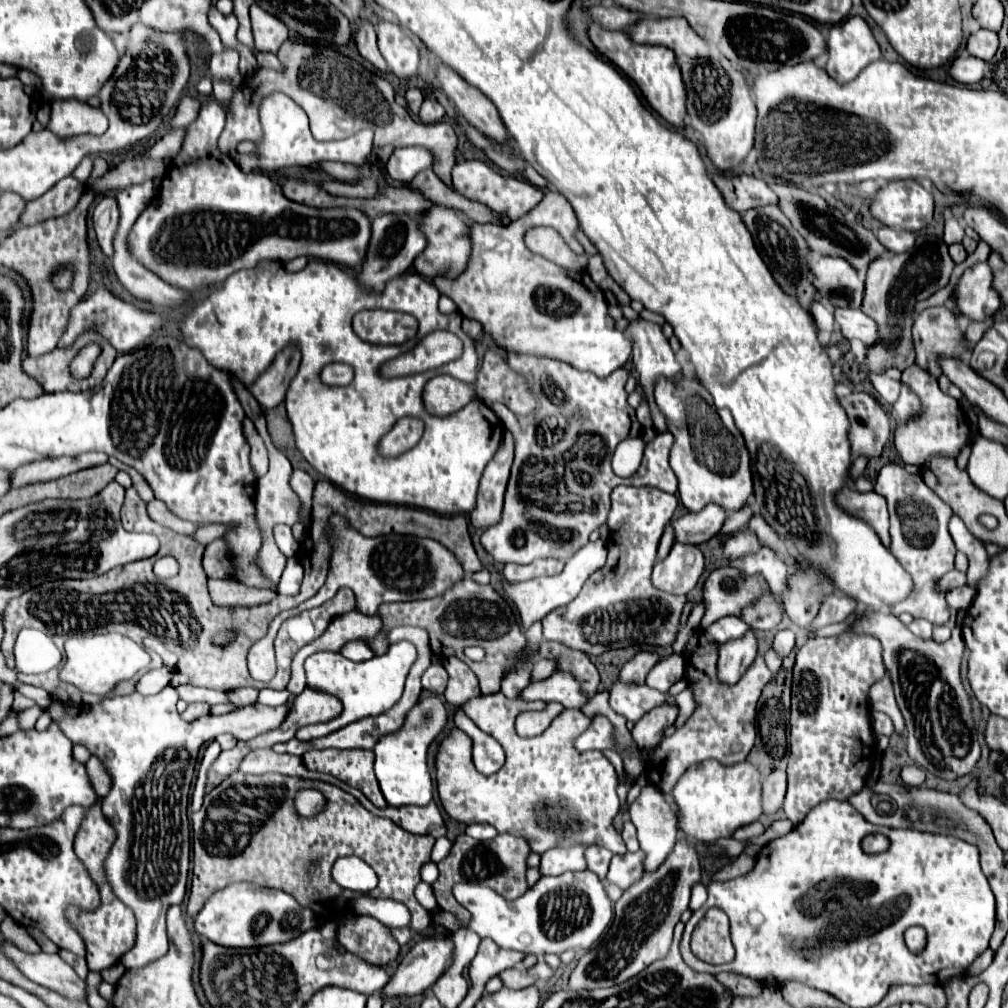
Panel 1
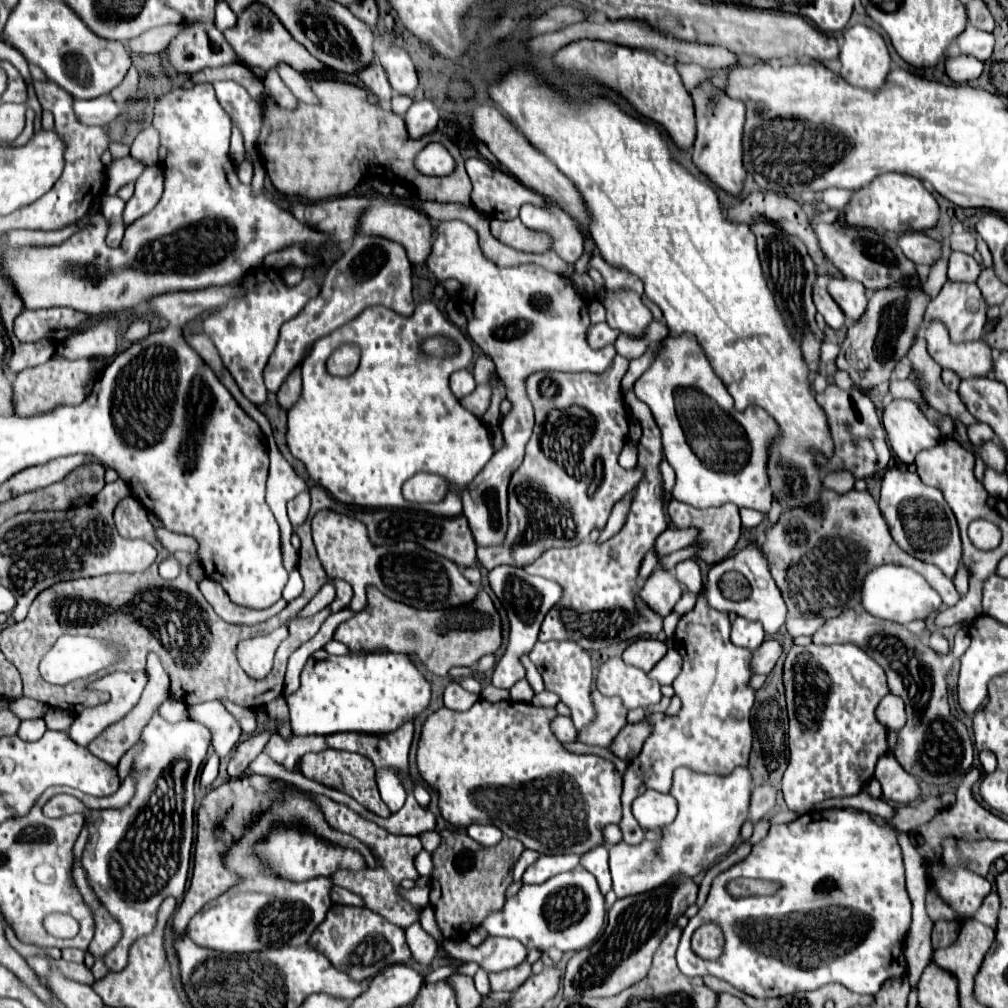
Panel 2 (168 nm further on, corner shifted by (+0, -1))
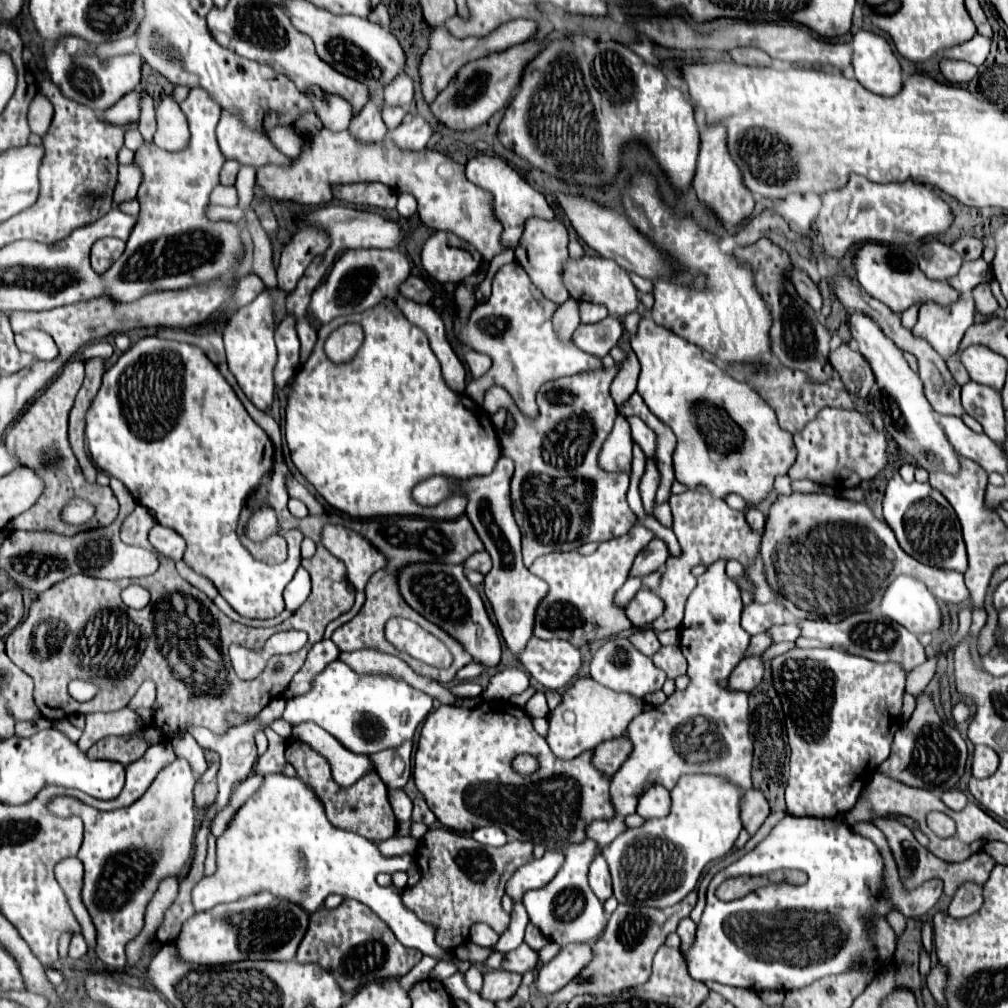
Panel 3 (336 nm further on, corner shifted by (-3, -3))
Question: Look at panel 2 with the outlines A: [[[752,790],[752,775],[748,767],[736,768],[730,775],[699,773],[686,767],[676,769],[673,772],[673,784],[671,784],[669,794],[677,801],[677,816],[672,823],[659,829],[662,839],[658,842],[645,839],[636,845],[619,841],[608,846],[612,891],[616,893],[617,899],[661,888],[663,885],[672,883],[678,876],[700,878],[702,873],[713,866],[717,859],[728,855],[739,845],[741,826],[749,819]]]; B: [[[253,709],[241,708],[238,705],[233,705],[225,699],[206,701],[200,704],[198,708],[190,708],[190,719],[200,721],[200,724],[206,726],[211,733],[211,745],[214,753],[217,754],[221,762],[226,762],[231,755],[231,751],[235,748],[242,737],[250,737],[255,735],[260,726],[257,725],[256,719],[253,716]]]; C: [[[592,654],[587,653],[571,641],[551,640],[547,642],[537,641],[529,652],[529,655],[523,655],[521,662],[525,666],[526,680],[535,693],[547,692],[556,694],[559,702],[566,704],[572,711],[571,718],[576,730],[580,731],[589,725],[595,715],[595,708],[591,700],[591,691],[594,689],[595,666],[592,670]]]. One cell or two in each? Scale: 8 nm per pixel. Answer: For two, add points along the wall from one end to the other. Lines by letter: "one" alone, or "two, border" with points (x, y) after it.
A: one
B: two, border (222, 700), (225, 707), (238, 720), (243, 735)
C: two, border (529, 655), (528, 659), (541, 676), (545, 688)

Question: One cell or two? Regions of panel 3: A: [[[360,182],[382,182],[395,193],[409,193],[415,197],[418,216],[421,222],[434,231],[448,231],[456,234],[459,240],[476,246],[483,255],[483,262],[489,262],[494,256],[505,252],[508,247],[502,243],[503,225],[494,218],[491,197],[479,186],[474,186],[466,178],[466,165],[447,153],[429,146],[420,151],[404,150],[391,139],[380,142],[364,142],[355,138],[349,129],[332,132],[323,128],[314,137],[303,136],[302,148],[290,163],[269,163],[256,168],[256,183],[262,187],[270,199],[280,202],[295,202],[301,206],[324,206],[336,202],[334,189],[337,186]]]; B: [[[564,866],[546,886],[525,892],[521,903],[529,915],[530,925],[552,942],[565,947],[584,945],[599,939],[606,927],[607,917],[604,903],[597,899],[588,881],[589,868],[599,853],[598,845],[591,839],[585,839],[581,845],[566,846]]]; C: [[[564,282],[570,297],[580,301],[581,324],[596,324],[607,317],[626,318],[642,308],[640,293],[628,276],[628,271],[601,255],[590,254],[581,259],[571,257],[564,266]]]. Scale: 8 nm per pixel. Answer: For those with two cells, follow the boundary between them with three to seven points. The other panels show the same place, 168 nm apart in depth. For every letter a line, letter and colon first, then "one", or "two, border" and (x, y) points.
A: one
B: one
C: two, border (580, 302), (588, 301), (601, 304), (607, 311), (608, 316)

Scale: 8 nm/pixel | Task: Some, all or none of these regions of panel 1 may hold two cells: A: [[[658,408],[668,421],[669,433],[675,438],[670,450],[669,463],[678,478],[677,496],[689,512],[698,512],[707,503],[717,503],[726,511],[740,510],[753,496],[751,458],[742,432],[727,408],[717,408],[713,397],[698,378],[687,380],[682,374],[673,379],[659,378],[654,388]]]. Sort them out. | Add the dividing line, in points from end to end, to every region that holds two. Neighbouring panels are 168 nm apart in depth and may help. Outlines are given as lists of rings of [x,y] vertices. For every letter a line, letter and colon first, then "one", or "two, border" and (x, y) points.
A: one

